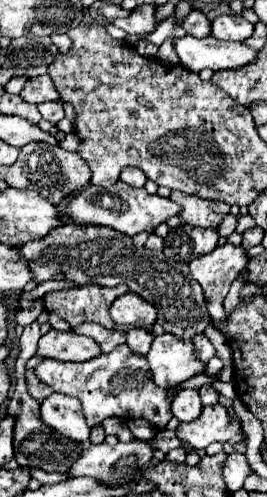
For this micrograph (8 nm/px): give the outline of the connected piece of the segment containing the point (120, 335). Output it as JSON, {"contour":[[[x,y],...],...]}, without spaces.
{"contour":[[[82,323],[82,325],[74,327],[74,331],[78,335],[86,335],[86,337],[92,337],[94,341],[98,341],[102,347],[102,353],[110,353],[118,345],[126,343],[126,331],[124,329],[106,329],[106,327],[96,325],[96,323]]]}

